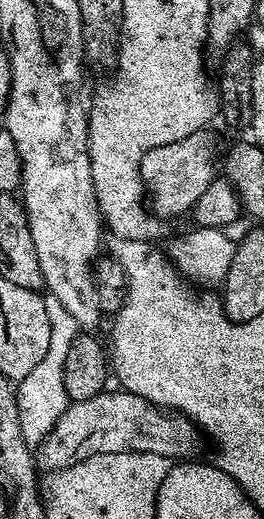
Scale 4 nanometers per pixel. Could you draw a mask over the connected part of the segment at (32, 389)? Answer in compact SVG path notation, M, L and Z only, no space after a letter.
M47 293L44 296L44 305L51 322L50 350L47 351L46 357L34 366L30 374L24 380L19 381L16 388L23 438L31 448L37 447L44 441L44 437L51 432L52 427L70 403L65 386L66 356L70 346L80 334L78 320L70 314L70 310L62 304L62 300L57 295Z

